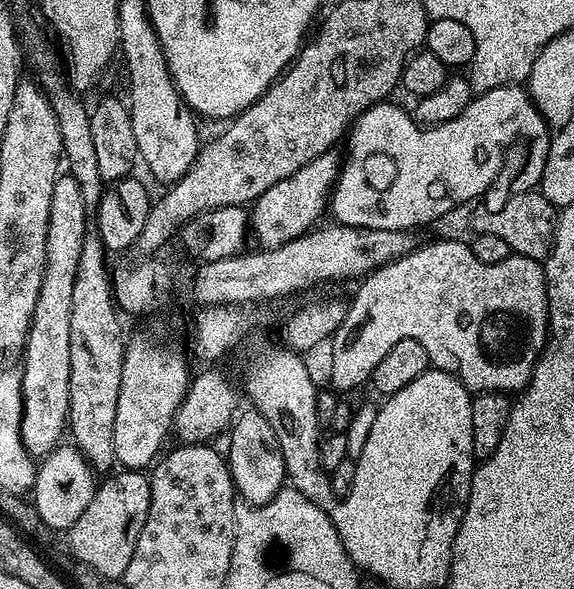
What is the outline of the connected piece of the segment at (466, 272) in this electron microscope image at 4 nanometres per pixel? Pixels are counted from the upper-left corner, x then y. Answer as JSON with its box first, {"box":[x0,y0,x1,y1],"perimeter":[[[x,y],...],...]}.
{"box":[330,240,548,394],"perimeter":[[[460,240],[421,243],[410,254],[363,277],[360,289],[348,304],[342,326],[330,337],[332,344],[331,387],[344,394],[359,384],[369,383],[374,366],[394,342],[414,338],[426,346],[429,365],[455,376],[469,393],[503,392],[519,394],[530,382],[536,359],[548,340],[548,299],[544,266],[539,260],[510,254],[502,262],[487,264],[474,258],[471,247]]]}

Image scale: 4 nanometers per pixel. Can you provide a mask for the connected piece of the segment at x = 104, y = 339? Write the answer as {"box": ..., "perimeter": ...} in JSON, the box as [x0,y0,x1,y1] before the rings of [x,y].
{"box":[67,235,126,474],"perimeter":[[[99,235],[85,236],[82,258],[78,258],[78,274],[74,278],[74,294],[70,298],[70,402],[67,427],[70,429],[70,436],[72,432],[71,443],[97,474],[111,473],[116,464],[114,418],[118,414],[118,394],[122,386],[122,362],[126,347],[126,335],[124,336],[124,328],[120,325],[122,316],[118,311],[116,298],[112,295],[112,272],[108,268],[107,258],[109,259]]]}

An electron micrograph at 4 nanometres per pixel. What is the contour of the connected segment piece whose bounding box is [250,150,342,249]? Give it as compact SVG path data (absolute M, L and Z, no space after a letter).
M333 150L318 154L318 158L306 162L302 170L294 170L294 174L274 182L266 194L255 200L250 208L250 232L261 249L286 246L286 242L309 231L317 223L315 220L326 212L332 190L340 179L342 156L338 153Z

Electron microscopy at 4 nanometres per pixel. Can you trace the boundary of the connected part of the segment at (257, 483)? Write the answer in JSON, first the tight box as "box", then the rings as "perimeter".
{"box":[226,410,286,504],"perimeter":[[[257,410],[241,411],[231,425],[232,445],[226,451],[228,472],[232,476],[232,487],[245,504],[265,504],[270,502],[285,487],[286,477],[279,449],[278,438],[263,414]]]}

